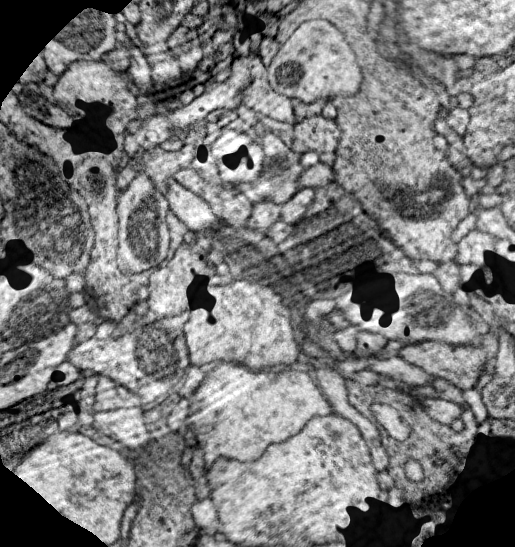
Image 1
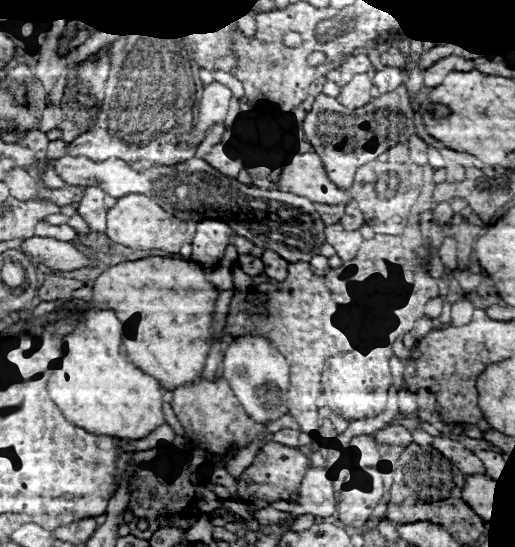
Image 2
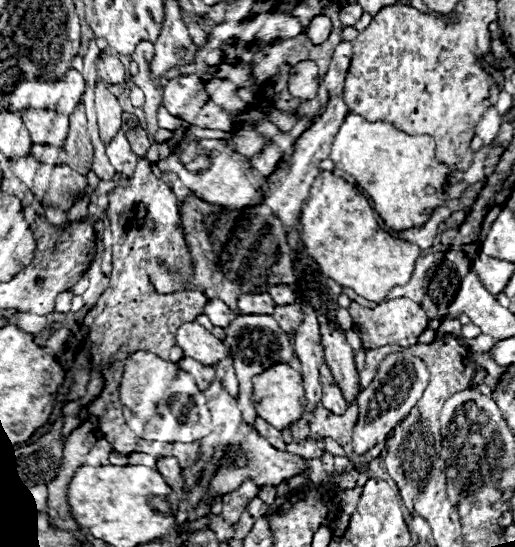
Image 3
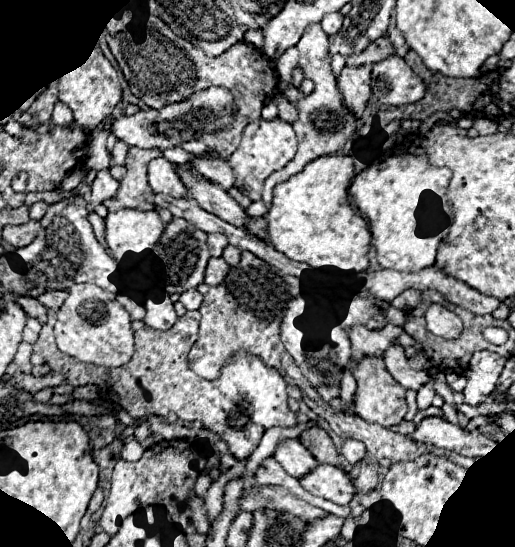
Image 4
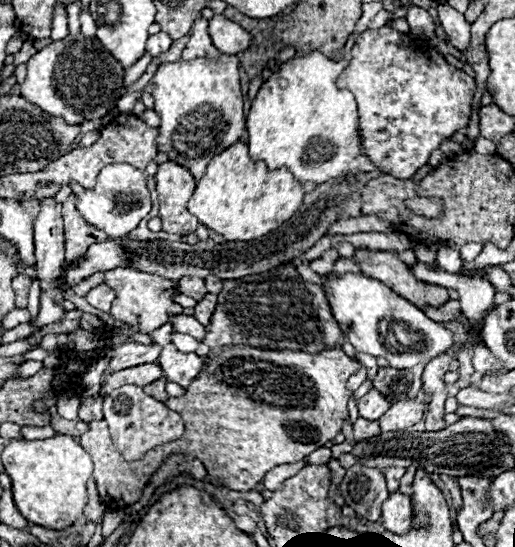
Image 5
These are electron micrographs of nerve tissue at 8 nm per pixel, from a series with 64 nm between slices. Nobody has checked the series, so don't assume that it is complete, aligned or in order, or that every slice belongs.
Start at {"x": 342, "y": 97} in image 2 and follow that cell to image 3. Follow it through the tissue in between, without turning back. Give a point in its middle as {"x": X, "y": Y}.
{"x": 233, "y": 505}

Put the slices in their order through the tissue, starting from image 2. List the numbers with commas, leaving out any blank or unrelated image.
2, 4, 3, 1, 5

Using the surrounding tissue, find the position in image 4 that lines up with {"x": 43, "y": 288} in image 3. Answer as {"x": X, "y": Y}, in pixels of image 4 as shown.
{"x": 136, "y": 477}

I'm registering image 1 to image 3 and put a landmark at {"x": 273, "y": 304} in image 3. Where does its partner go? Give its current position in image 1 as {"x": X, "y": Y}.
{"x": 283, "y": 216}

